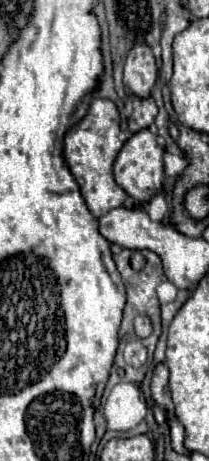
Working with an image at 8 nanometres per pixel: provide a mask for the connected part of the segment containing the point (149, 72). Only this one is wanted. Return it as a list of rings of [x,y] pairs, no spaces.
[[[136,44],[124,64],[124,84],[134,96],[150,96],[154,82],[158,76],[158,66],[152,54],[152,48],[148,44]]]

